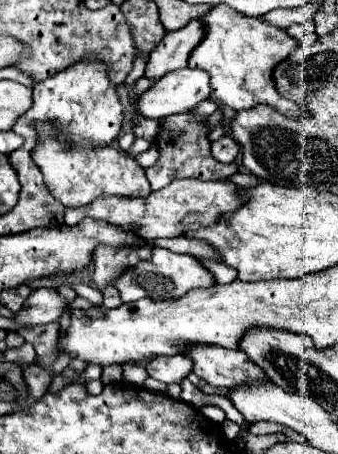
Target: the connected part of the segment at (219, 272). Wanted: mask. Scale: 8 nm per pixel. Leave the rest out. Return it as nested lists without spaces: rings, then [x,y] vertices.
[[[201,259],[201,263],[215,275],[217,283],[231,283],[237,279],[237,271],[231,267],[225,267],[221,261],[211,261],[211,259]]]

